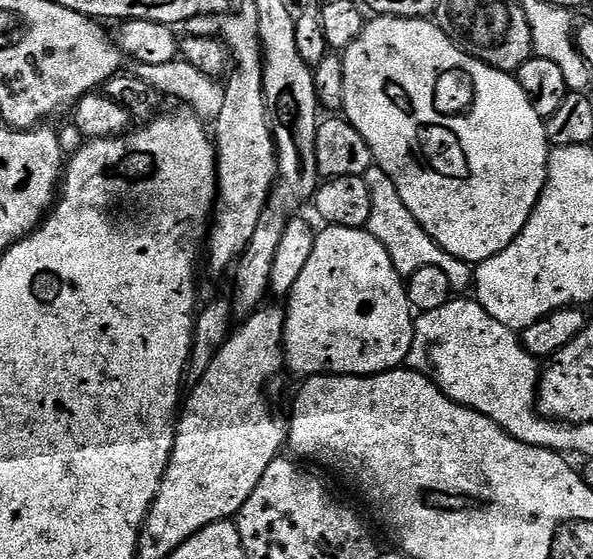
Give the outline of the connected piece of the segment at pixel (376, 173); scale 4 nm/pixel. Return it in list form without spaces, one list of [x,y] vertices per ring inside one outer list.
[[[375,164],[365,174],[364,179],[367,192],[371,194],[371,216],[367,229],[371,236],[375,236],[375,240],[379,240],[379,244],[383,244],[383,248],[387,248],[387,256],[391,256],[395,272],[399,272],[402,279],[408,280],[412,274],[419,272],[419,268],[441,268],[447,274],[450,291],[468,291],[473,284],[473,270],[470,263],[460,262],[458,258],[450,256],[421,227],[419,220],[415,220],[415,216],[407,212],[407,204],[403,204],[391,176],[387,176],[387,172],[383,172],[383,168]]]

